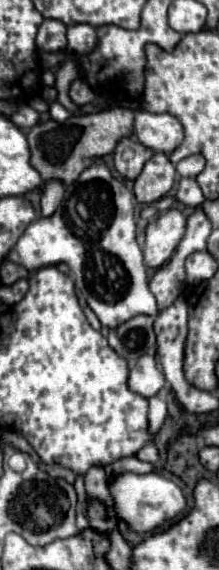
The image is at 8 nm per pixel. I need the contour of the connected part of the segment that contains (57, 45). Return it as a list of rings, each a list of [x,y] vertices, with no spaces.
[[[44,19],[36,35],[36,45],[44,53],[64,53],[66,51],[66,25],[58,19]]]

